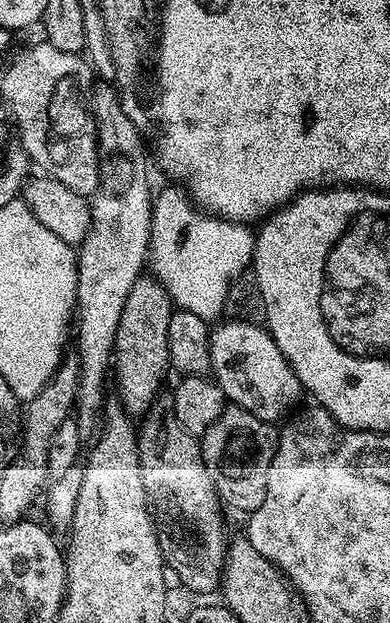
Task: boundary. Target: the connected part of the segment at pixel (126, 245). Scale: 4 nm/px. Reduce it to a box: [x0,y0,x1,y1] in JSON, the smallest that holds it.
[75,82,154,425]

